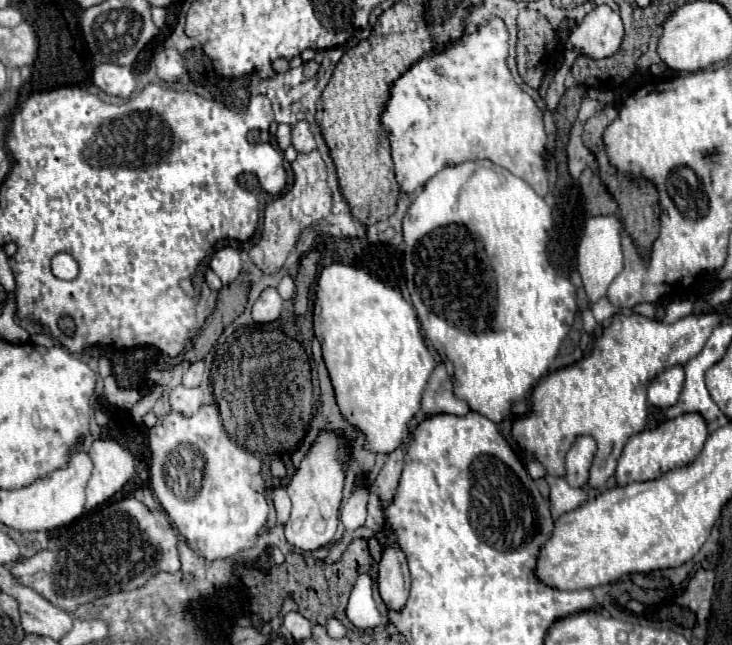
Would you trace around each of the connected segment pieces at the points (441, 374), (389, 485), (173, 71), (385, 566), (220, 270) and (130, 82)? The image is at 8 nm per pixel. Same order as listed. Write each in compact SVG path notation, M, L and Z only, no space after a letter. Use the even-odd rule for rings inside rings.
M438 363L426 385L426 391L422 397L422 409L420 409L418 417L412 421L412 431L418 425L418 421L422 421L426 415L434 415L434 413L466 415L468 411L470 411L470 407L466 405L466 401L456 399L452 393L452 379L446 373L444 363Z
M410 437L408 441L404 441L404 445L400 445L396 451L392 451L388 455L388 461L384 463L384 467L380 469L374 485L370 487L370 493L378 495L380 497L380 507L382 511L386 511L386 507L392 503L394 495L396 495L396 487L398 487L398 479L400 479L400 473L402 473L402 457L404 457L404 451L406 451L406 445L410 443Z
M162 49L154 55L156 73L166 83L176 83L184 75L184 59L176 49Z
M384 523L384 533L386 533L386 543L382 549L382 559L378 563L378 591L384 599L384 603L398 611L410 593L410 573L406 565L406 557L396 543L396 533L394 529Z
M222 247L222 249L218 249L212 255L210 269L222 279L224 285L232 283L238 277L238 273L242 271L242 259L240 259L238 249L234 249L234 247Z
M104 63L94 69L92 79L100 91L104 91L106 95L114 95L114 97L128 99L132 91L136 89L136 79L130 67L118 67L118 65Z

